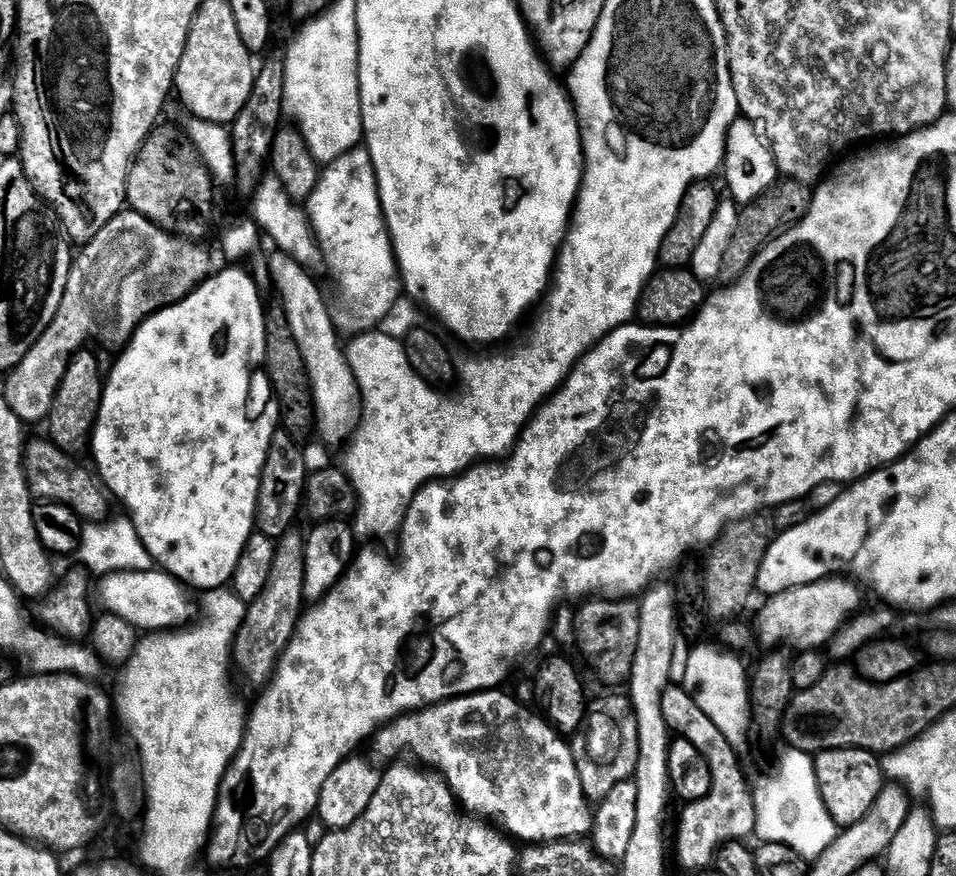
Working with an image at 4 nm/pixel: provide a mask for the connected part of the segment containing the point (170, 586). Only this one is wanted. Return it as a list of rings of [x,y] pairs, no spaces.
[[[155,568],[148,571],[116,572],[101,579],[100,590],[109,613],[125,618],[137,629],[148,632],[174,630],[187,625],[194,612],[185,585],[171,573]]]

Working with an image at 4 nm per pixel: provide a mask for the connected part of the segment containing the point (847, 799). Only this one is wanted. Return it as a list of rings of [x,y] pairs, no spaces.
[[[839,748],[819,753],[815,762],[820,793],[837,825],[847,826],[862,822],[886,785],[881,757],[865,748]]]

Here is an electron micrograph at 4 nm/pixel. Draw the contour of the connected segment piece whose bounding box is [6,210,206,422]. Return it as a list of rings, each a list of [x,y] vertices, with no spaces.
[[[125,210],[118,213],[109,224],[102,226],[102,230],[98,230],[96,237],[87,241],[87,243],[81,247],[84,249],[81,250],[80,257],[78,257],[76,261],[74,259],[71,261],[67,274],[68,284],[64,291],[64,297],[62,298],[62,306],[58,306],[58,314],[48,323],[48,325],[46,325],[43,331],[41,331],[38,342],[34,342],[34,346],[26,354],[26,358],[22,358],[22,362],[11,369],[9,376],[12,377],[8,380],[8,393],[6,393],[9,407],[12,407],[14,411],[19,414],[20,419],[25,422],[31,422],[31,420],[40,420],[40,422],[47,421],[48,413],[52,410],[52,403],[56,397],[58,386],[62,382],[62,378],[68,369],[68,363],[71,362],[75,353],[81,351],[81,349],[87,345],[84,343],[87,342],[88,335],[97,328],[100,332],[109,332],[116,340],[127,342],[131,340],[133,334],[140,329],[140,324],[143,320],[147,320],[148,317],[154,315],[156,312],[161,312],[163,308],[169,308],[171,304],[176,304],[179,300],[185,300],[186,297],[188,297],[196,287],[204,283],[206,279],[206,271],[204,272],[204,246],[205,245],[200,242],[181,240],[175,236],[171,236],[169,232],[162,230],[154,222],[147,220],[145,216],[140,216],[138,213],[131,210]]]

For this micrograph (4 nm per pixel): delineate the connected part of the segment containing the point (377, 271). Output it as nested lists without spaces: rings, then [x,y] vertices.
[[[367,147],[352,148],[321,171],[316,188],[306,201],[306,211],[330,264],[332,260],[336,267],[341,286],[360,307],[361,314],[368,320],[390,315],[402,297],[402,281]]]

